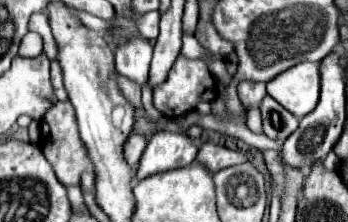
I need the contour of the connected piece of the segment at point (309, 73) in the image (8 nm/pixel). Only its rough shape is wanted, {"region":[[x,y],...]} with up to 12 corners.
{"region":[[300,62],[268,84],[294,116],[320,98],[320,64]]}

